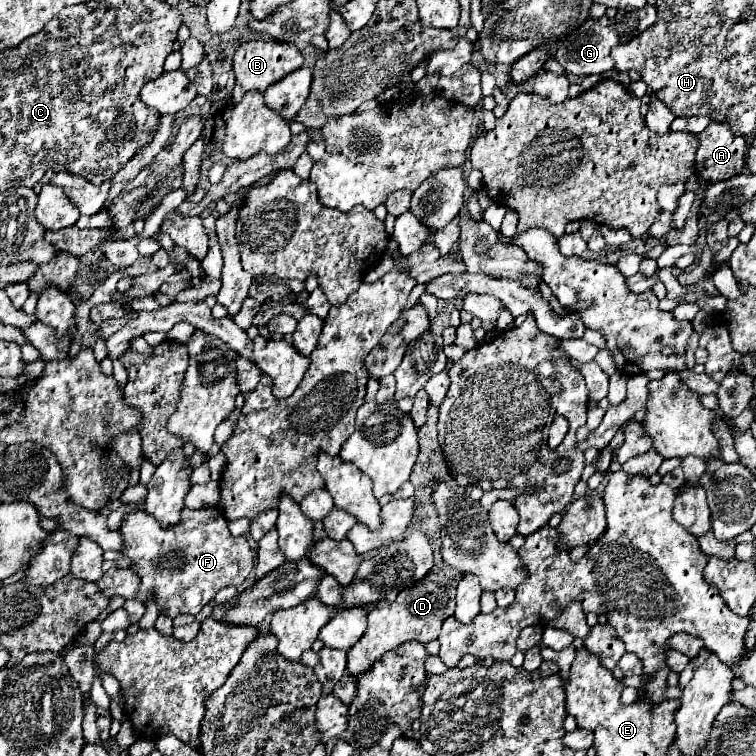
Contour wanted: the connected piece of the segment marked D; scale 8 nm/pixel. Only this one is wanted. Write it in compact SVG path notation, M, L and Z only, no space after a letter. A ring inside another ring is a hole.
M435 550L435 560L437 564L431 568L431 572L411 588L405 588L395 602L383 600L381 604L371 606L373 610L369 612L369 628L365 636L353 646L353 650L347 652L347 670L351 674L357 676L367 672L375 660L379 660L385 652L395 650L403 642L419 640L427 644L439 636L441 624L455 612L455 588L463 574L443 562L439 550Z

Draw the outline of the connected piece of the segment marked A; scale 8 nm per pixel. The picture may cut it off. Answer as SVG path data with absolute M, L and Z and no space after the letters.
M711 120L699 134L701 148L697 150L697 174L705 182L721 182L737 176L745 166L747 142L733 136L725 122Z

